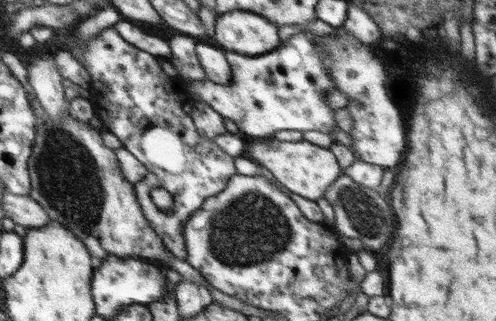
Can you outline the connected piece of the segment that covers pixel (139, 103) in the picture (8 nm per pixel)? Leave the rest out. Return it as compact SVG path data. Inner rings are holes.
M116 27L108 28L86 46L69 49L91 71L94 81L94 109L101 118L105 129L114 133L123 142L126 149L134 152L148 166L148 175L135 184L143 210L156 232L164 238L167 248L178 258L188 260L187 223L199 212L207 200L222 193L239 173L236 157L228 155L218 142L202 137L197 130L192 112L197 100L191 93L191 84L176 69L172 58L148 53L139 46L128 42ZM164 187L172 193L174 206L162 210L152 199L152 191Z

